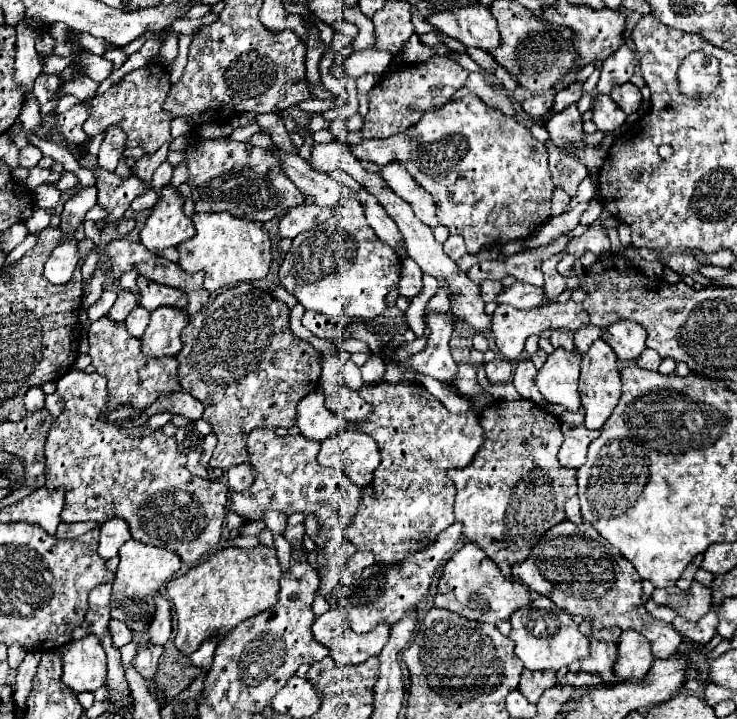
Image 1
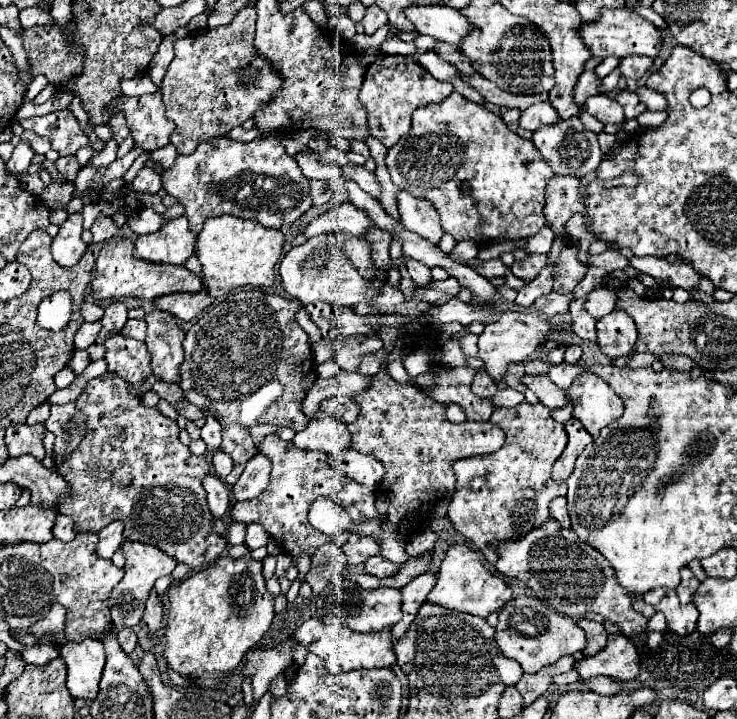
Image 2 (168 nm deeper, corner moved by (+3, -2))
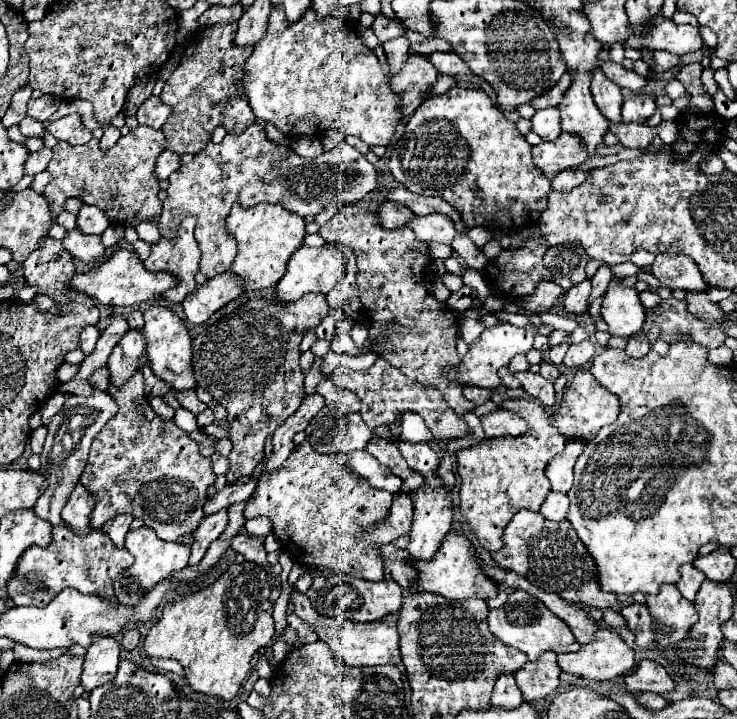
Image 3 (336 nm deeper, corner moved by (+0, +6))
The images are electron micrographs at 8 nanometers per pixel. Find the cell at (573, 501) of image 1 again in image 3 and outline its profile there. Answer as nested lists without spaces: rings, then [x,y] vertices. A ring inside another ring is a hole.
[[[548,493],[548,497],[544,499],[542,507],[540,507],[540,513],[546,517],[546,519],[552,519],[552,521],[562,521],[566,517],[566,511],[568,511],[568,505],[570,505],[570,499],[566,493]]]

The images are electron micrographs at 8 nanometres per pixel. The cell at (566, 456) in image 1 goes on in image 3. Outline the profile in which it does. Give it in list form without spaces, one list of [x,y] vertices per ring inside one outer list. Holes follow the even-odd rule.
[[[568,441],[564,451],[558,453],[550,463],[546,465],[546,477],[550,479],[552,491],[568,493],[572,487],[572,467],[578,459],[578,455],[584,451],[584,443],[578,441]]]

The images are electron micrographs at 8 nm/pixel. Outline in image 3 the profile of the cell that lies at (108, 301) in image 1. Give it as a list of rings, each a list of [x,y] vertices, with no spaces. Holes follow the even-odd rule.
[[[86,327],[86,329],[82,331],[82,335],[80,335],[82,345],[80,345],[80,349],[82,349],[84,355],[90,355],[90,353],[94,351],[98,337],[100,337],[100,331],[98,331],[96,327]]]

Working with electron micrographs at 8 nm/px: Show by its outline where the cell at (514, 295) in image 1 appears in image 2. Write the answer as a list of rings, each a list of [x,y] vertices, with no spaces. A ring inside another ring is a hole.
[[[551,291],[549,295],[541,295],[539,299],[535,299],[531,309],[543,315],[557,315],[557,313],[567,313],[571,301],[573,301],[573,295],[559,295]]]

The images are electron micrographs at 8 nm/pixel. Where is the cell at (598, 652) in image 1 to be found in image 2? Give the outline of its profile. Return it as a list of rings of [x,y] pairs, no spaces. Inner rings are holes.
[[[579,619],[577,625],[585,631],[585,637],[587,637],[587,647],[583,649],[585,657],[595,655],[597,651],[601,651],[607,645],[607,631],[605,631],[603,623],[589,621],[589,619]]]

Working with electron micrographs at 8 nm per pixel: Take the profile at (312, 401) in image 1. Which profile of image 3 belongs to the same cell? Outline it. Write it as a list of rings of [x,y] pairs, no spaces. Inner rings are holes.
[[[322,407],[306,427],[306,441],[318,453],[346,453],[364,449],[372,439],[370,427],[358,413],[338,413]]]

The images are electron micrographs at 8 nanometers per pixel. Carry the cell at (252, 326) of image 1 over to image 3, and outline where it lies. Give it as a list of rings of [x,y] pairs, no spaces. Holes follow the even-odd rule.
[[[310,293],[298,299],[298,303],[274,303],[274,299],[250,299],[240,305],[232,315],[220,319],[214,325],[204,327],[194,337],[194,373],[200,387],[204,387],[220,405],[226,407],[228,423],[230,423],[230,441],[232,451],[228,455],[230,469],[226,473],[226,481],[232,485],[238,477],[250,475],[258,461],[264,459],[264,443],[274,431],[300,407],[304,399],[304,373],[300,369],[300,351],[298,345],[304,337],[304,331],[316,327],[328,315],[326,295]]]

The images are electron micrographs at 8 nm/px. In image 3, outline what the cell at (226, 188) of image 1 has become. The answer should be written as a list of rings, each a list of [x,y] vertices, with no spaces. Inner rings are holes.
[[[254,123],[242,135],[228,133],[222,143],[210,141],[192,163],[182,165],[168,177],[168,181],[168,199],[164,201],[158,219],[160,235],[174,239],[178,235],[178,225],[186,217],[198,217],[194,235],[202,251],[200,271],[212,279],[228,271],[238,253],[236,239],[226,231],[226,217],[234,203],[244,209],[258,203],[282,203],[300,217],[314,217],[330,203],[340,205],[366,199],[378,187],[378,169],[346,141],[320,157],[298,157],[290,147],[268,141],[264,129]]]

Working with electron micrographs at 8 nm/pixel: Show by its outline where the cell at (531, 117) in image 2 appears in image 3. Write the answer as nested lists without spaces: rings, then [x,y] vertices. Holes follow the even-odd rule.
[[[548,107],[548,109],[536,111],[536,115],[532,117],[532,125],[534,125],[534,133],[538,133],[542,137],[542,141],[558,139],[562,133],[558,107]]]

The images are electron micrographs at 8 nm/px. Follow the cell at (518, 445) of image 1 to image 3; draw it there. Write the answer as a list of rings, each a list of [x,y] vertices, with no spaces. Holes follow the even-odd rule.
[[[506,401],[506,409],[514,409],[518,415],[522,415],[530,423],[530,433],[520,437],[492,437],[484,439],[480,445],[456,451],[456,463],[458,473],[462,479],[460,489],[460,511],[466,523],[474,529],[480,545],[486,551],[498,551],[502,543],[502,529],[508,525],[508,521],[518,513],[520,509],[540,509],[546,495],[550,493],[550,483],[544,475],[546,463],[558,455],[566,439],[550,427],[552,415],[542,409],[536,401]]]

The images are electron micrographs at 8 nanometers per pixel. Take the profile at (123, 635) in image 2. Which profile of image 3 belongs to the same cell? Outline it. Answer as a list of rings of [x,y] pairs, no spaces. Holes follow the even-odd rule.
[[[130,629],[130,631],[126,631],[126,633],[122,635],[122,647],[124,647],[126,651],[136,649],[138,641],[140,641],[140,633],[138,633],[138,629]]]

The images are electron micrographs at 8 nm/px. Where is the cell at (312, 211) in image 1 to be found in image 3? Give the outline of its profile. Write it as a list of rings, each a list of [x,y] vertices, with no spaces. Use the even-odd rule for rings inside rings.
[[[396,201],[384,203],[384,207],[380,207],[380,211],[378,211],[378,219],[382,219],[382,225],[386,229],[404,227],[412,217],[414,217],[414,213],[406,205],[396,203]]]

